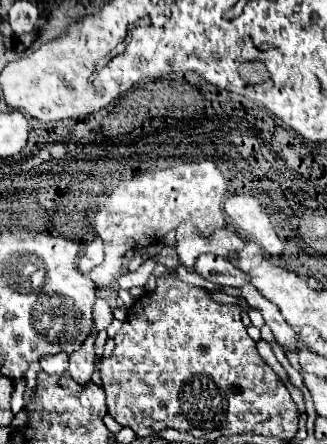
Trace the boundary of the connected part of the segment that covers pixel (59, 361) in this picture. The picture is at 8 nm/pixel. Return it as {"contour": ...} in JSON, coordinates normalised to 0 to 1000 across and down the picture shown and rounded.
{"contour":[[[177,793],[177,797],[141,797],[122,806],[122,824],[141,838],[190,838],[208,829],[208,797]]]}

